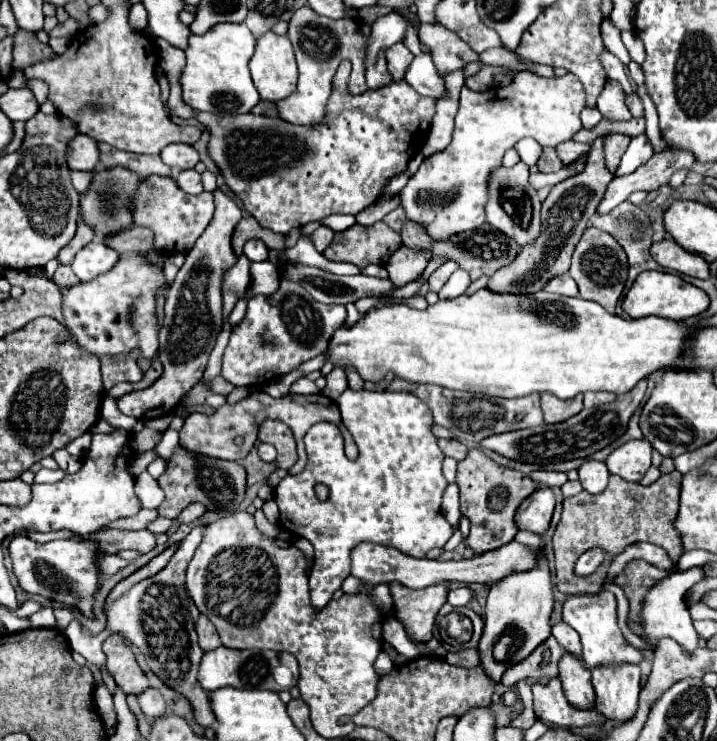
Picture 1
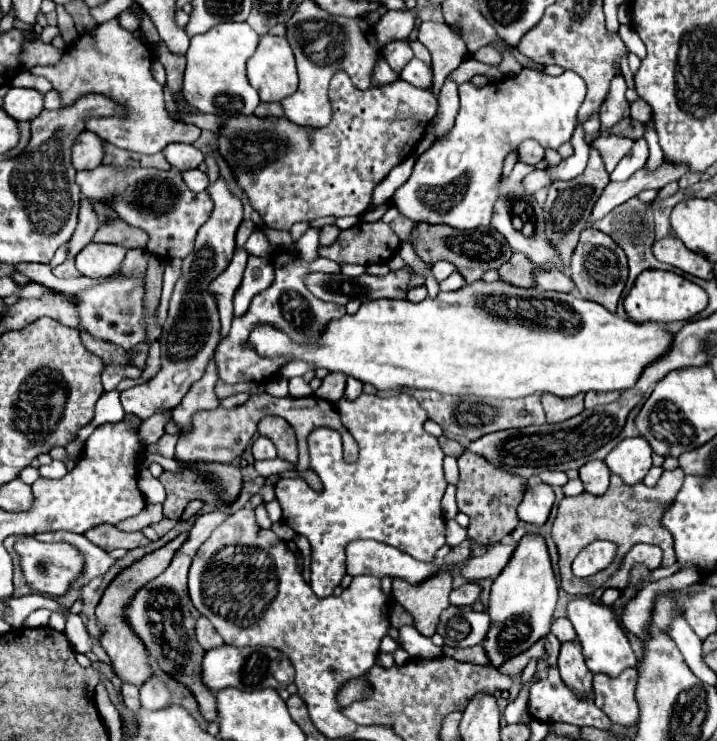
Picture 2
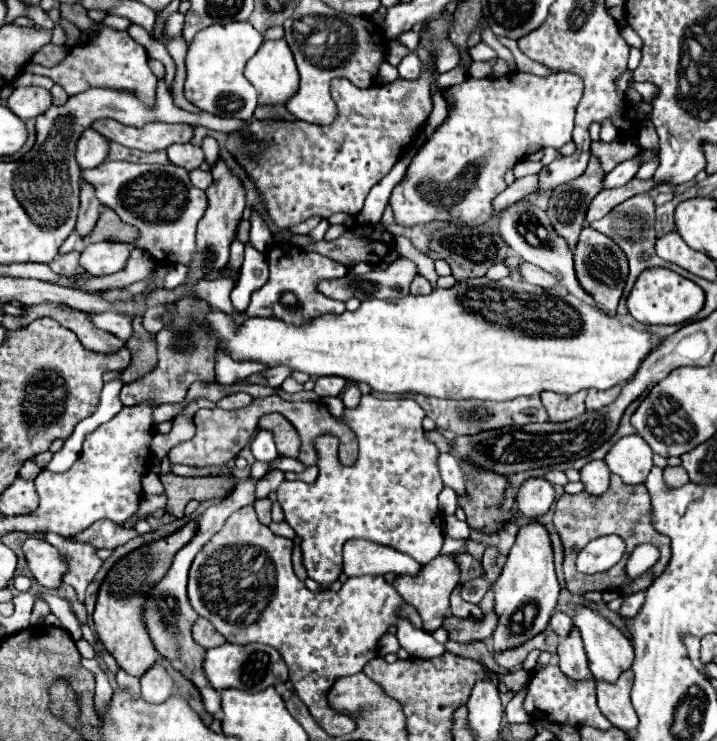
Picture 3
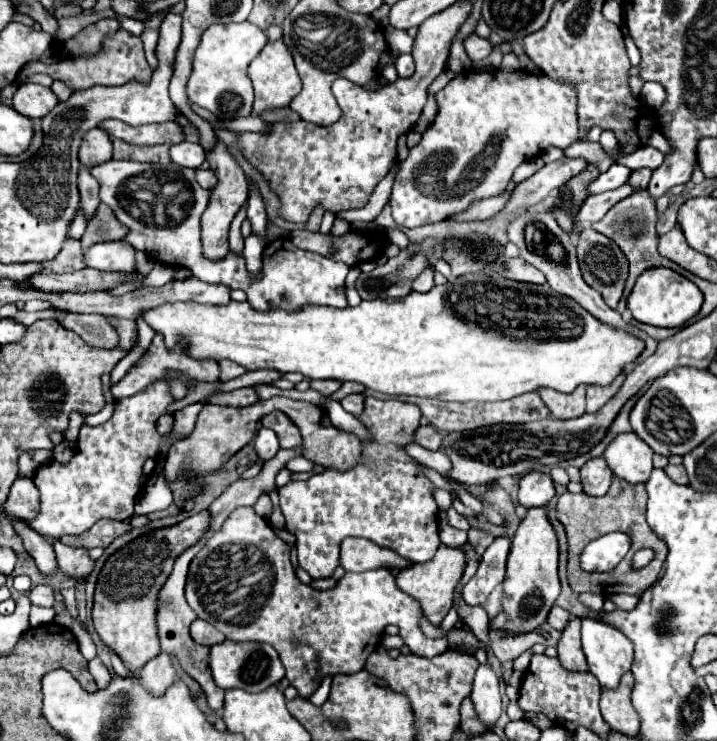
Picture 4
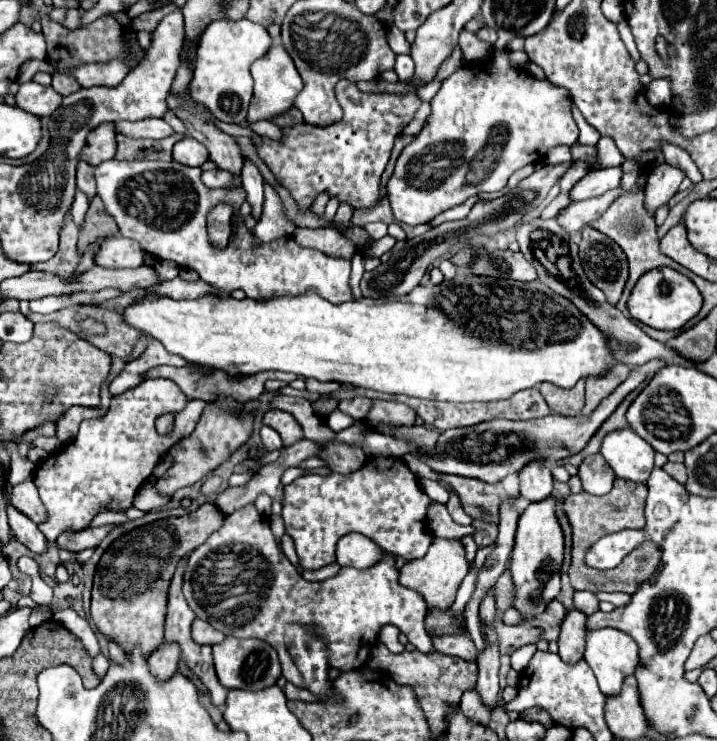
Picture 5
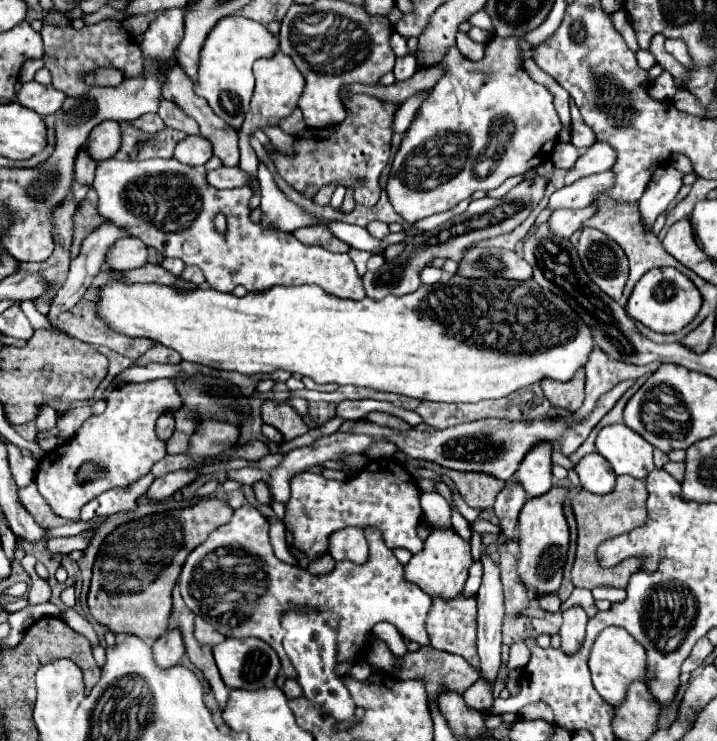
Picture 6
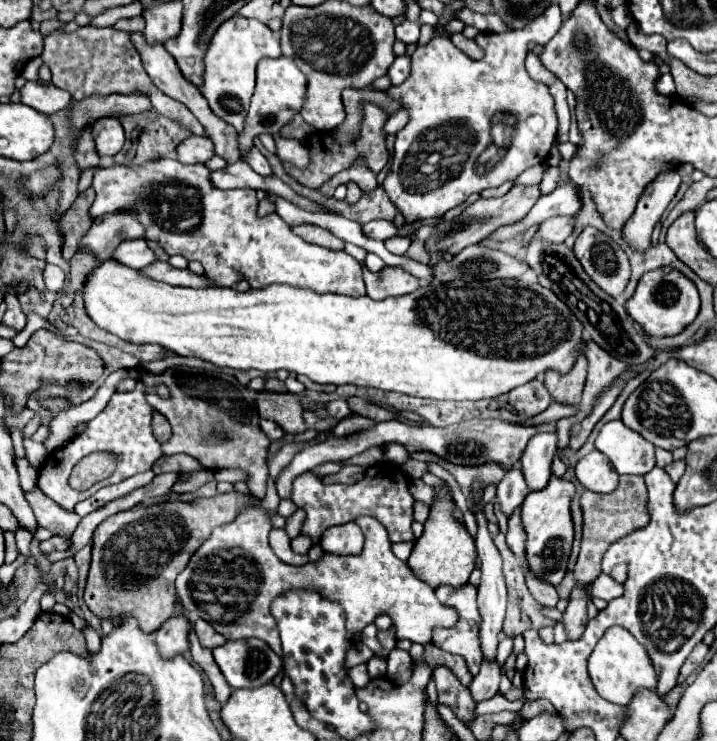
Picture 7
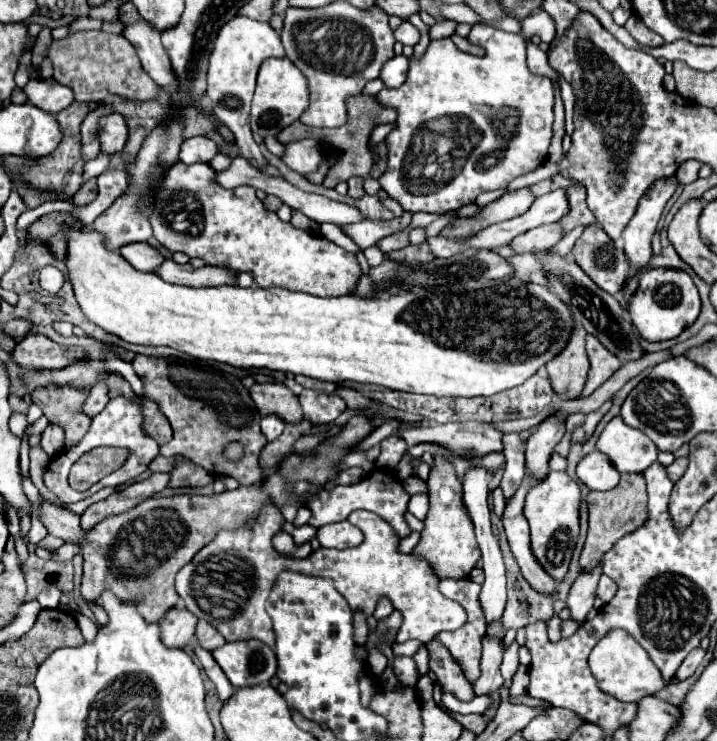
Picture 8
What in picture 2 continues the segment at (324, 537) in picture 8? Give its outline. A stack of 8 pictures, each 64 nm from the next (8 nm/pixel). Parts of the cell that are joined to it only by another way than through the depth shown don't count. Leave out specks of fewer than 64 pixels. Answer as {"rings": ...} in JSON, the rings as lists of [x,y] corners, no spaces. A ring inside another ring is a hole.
{"rings":[[[354,540],[346,546],[346,572],[350,576],[392,576],[420,584],[438,570],[436,562],[418,562],[406,552],[374,540]]]}

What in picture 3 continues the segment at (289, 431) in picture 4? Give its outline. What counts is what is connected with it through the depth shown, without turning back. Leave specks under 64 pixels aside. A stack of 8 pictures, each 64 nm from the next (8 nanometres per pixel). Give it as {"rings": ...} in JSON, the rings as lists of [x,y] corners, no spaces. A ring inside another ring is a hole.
{"rings":[[[274,412],[274,414],[262,416],[262,418],[260,418],[260,428],[262,428],[262,430],[270,430],[270,432],[274,434],[278,454],[282,454],[282,456],[292,456],[292,458],[298,456],[300,438],[298,438],[298,434],[296,434],[296,428],[294,428],[282,414],[276,414],[276,412]]]}

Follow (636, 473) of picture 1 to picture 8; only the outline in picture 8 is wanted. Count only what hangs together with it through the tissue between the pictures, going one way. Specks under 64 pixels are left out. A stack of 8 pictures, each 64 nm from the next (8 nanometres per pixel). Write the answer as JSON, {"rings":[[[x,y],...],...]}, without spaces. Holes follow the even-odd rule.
{"rings":[[[620,416],[606,424],[596,448],[612,460],[620,474],[644,472],[658,456],[654,442],[646,434],[640,434],[640,430],[632,430],[632,426],[624,424]]]}

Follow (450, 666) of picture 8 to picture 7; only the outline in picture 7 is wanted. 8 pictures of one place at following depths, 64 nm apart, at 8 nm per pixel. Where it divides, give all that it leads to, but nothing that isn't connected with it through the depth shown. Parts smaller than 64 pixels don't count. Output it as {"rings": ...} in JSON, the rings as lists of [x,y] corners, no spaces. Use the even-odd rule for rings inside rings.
{"rings":[[[436,666],[432,672],[438,688],[438,700],[452,708],[452,712],[462,720],[468,722],[474,716],[474,704],[472,694],[468,694],[466,686],[460,686],[460,680],[448,672],[446,666]]]}

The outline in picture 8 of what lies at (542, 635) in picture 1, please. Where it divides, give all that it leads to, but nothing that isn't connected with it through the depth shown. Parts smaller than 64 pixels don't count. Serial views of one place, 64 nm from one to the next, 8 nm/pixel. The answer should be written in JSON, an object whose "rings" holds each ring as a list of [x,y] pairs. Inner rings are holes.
{"rings":[[[566,470],[548,472],[548,478],[544,478],[544,482],[536,482],[526,496],[524,516],[530,524],[532,552],[544,566],[544,570],[548,570],[548,574],[554,576],[556,580],[562,580],[566,576],[572,560],[572,550],[580,534],[580,504],[582,504],[580,486],[576,480],[568,476]]]}

